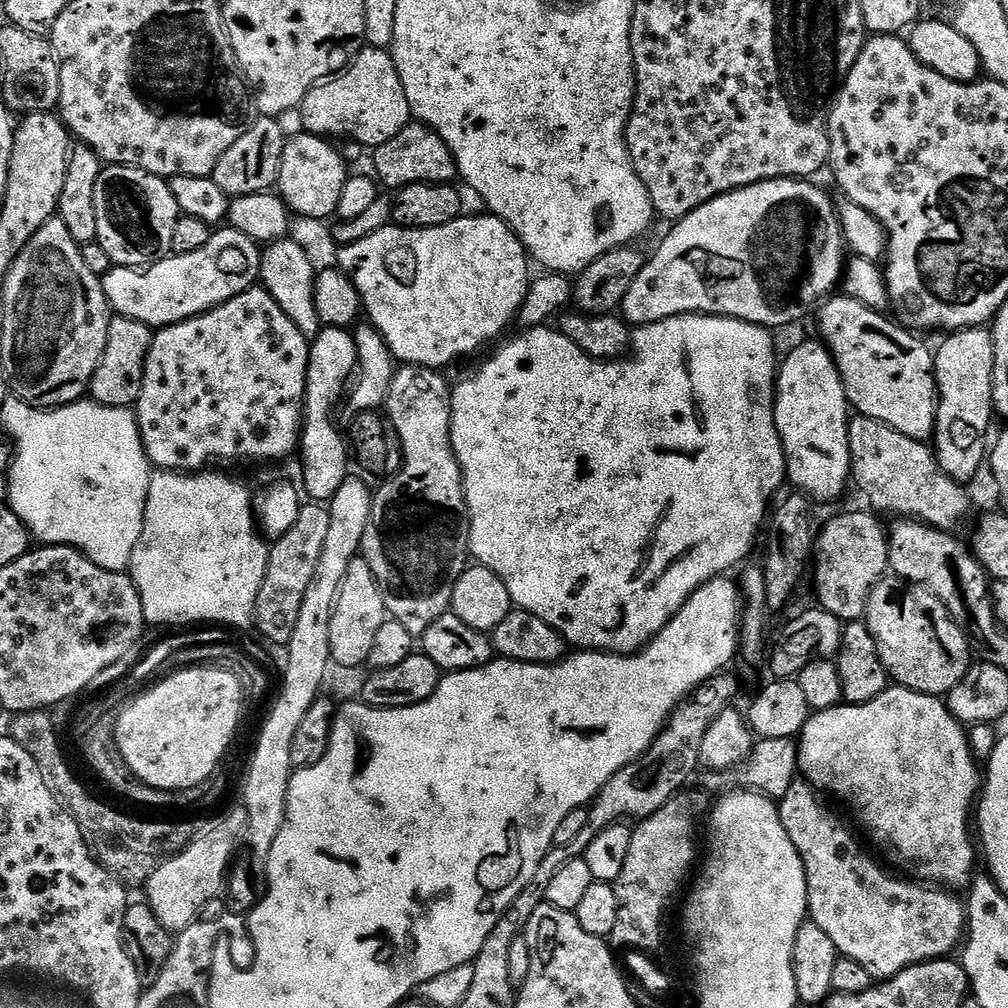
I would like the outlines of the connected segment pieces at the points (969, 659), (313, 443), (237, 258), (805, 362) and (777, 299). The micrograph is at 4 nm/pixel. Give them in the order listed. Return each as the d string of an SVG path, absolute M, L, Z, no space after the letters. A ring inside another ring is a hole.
M899 578L881 579L880 583L877 584L876 588L870 594L868 608L864 611L864 620L868 625L870 634L874 634L874 642L878 642L878 656L882 658L882 666L886 666L889 681L891 681L893 685L909 688L910 690L921 692L927 696L944 698L947 697L950 690L954 690L954 686L958 686L958 682L962 682L962 678L966 678L968 669L971 668L974 663L974 652L968 649L968 647L970 647L970 641L968 637L965 636L964 631L952 621L952 615L946 610L946 606L942 606L942 602L938 602L938 598L934 598L934 594L930 594L925 588L921 588L919 584L910 584Z
M321 327L308 349L304 423L298 445L298 456L304 459L302 488L307 499L312 502L331 502L334 494L338 494L342 482L350 479L348 472L350 445L345 433L341 429L340 432L336 429L336 420L332 417L336 408L332 405L332 400L338 399L343 392L345 395L346 385L353 379L358 368L357 358L355 335L346 328ZM344 383L346 383L345 388Z
M220 226L213 231L210 242L194 250L194 254L167 256L165 260L159 260L146 268L113 266L102 278L109 309L117 316L134 318L153 330L200 316L220 304L230 302L235 296L242 294L259 281L261 251L261 245L257 241L246 238L246 234L242 234L237 228Z
M813 338L805 344L800 344L788 357L781 359L776 374L776 429L780 435L780 441L784 447L784 467L787 479L793 484L793 489L799 490L803 495L813 501L836 500L847 488L850 488L850 477L852 475L852 455L850 454L850 438L848 437L848 422L850 419L850 405L848 403L848 391L844 388L844 379L840 377L840 371L836 368L836 359L828 352L819 339Z
M808 178L764 180L761 184L751 184L745 188L722 194L675 221L669 227L672 229L669 230L668 237L657 246L656 253L645 259L642 274L638 274L638 278L634 278L634 282L630 285L630 290L626 290L626 298L622 305L623 319L629 325L639 326L662 322L666 318L674 318L675 316L690 316L693 314L729 316L731 320L744 320L747 324L758 324L761 328L777 330L776 328L784 328L787 324L802 319L812 307L813 311L817 306L823 304L837 291L838 285L845 274L846 243L844 241L844 231L840 225L840 215L836 213L835 199L831 195L828 197L818 185L812 183L816 182Z

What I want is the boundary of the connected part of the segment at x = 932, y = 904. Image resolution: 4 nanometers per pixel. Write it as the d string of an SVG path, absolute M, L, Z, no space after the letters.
M795 782L785 796L778 800L782 826L794 842L794 850L802 858L806 870L806 890L808 891L808 916L811 923L826 930L830 942L834 942L837 953L846 958L854 958L872 975L873 981L888 980L890 977L915 964L927 960L943 960L961 947L966 936L966 904L955 891L931 882L921 882L915 878L899 880L884 868L879 868L860 849L852 832L823 804L815 788L807 782Z

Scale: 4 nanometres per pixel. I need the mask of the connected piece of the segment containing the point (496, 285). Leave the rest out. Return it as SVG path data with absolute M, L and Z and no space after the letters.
M462 214L454 222L446 222L446 226L434 226L433 228L397 228L389 226L362 238L353 244L345 244L339 249L340 261L338 267L341 272L345 272L354 282L354 286L360 291L362 308L365 313L372 312L370 323L372 327L378 329L382 338L388 344L388 349L392 352L392 359L401 365L417 364L437 370L447 369L447 364L452 364L455 360L460 360L463 356L472 356L483 344L488 344L491 340L496 340L508 328L511 320L515 321L520 315L520 308L524 304L524 299L528 293L530 275L528 276L528 264L530 257L524 251L524 243L516 237L516 233L504 220L491 214L484 216L468 216Z

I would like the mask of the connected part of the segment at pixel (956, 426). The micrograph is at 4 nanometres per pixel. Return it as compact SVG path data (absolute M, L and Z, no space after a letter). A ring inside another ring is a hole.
M985 327L959 329L937 347L935 374L937 387L934 451L939 465L948 477L963 484L979 472L988 454L986 436L991 420L994 346L993 336Z

